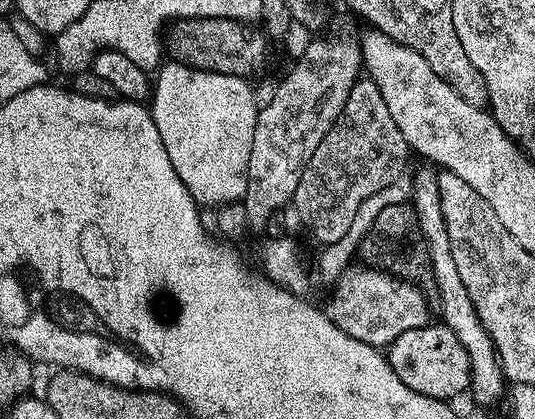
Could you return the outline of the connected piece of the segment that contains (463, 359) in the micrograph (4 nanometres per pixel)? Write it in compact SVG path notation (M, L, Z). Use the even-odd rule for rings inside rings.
M429 322L422 328L411 328L398 334L396 341L387 349L386 359L394 374L398 374L410 390L435 400L451 401L451 396L467 393L472 382L470 358L462 342L458 342L454 330L440 322Z

